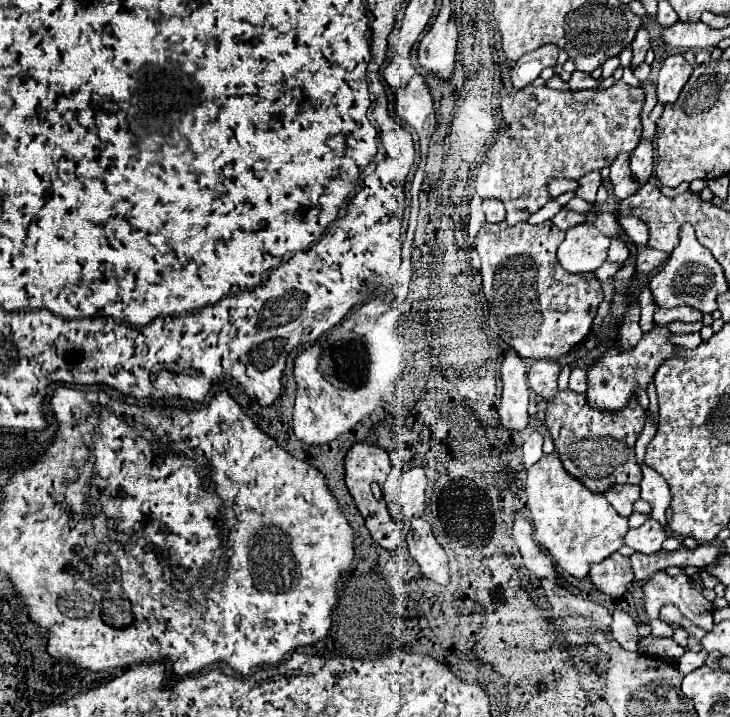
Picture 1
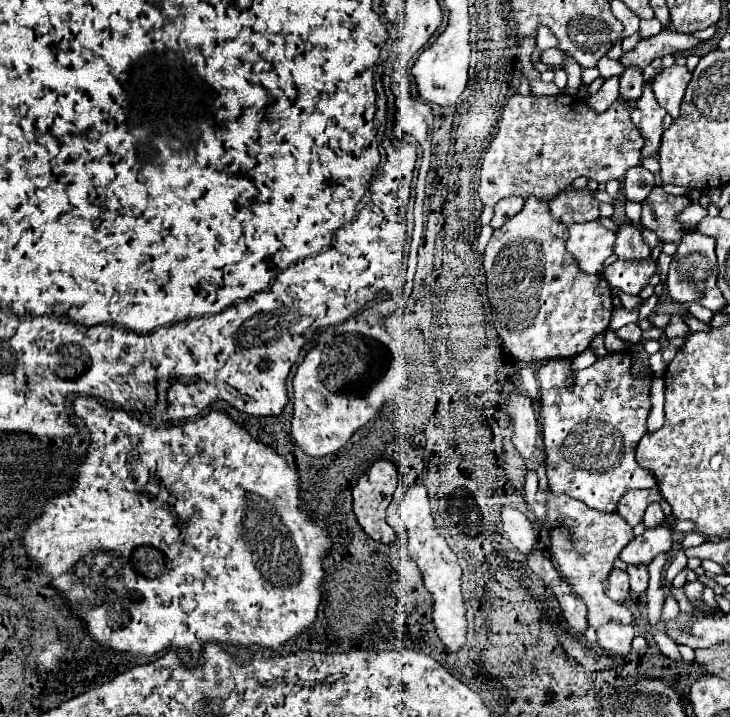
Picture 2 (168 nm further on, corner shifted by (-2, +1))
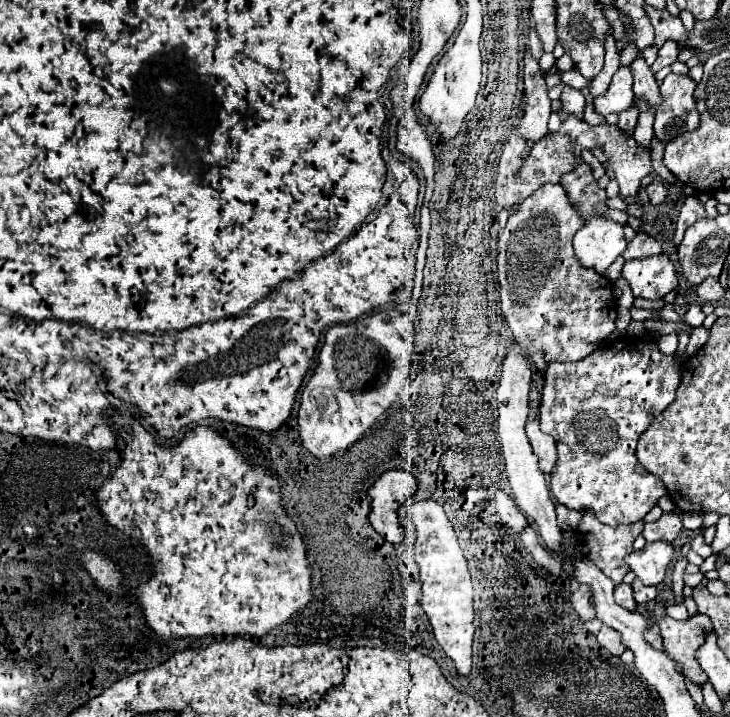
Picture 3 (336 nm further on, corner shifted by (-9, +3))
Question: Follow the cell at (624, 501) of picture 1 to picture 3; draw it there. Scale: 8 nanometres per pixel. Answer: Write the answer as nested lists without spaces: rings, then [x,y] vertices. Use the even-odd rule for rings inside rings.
[[[672,512],[663,513],[654,524],[644,524],[644,532],[642,536],[646,538],[646,542],[674,542],[683,529],[681,514]]]

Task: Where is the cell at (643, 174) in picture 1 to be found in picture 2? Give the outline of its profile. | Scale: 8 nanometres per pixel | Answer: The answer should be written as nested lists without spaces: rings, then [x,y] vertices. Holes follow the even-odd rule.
[[[643,88],[643,96],[637,102],[635,112],[631,114],[631,118],[635,120],[635,126],[639,128],[639,132],[645,138],[645,146],[641,150],[643,158],[647,156],[655,156],[659,152],[659,142],[661,142],[661,120],[665,116],[665,110],[657,104],[653,90],[651,88]]]

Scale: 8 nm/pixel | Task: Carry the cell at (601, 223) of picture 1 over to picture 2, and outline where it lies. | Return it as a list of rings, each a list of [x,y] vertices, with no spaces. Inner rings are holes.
[[[619,224],[617,242],[615,242],[615,254],[619,258],[623,258],[623,260],[643,260],[643,258],[649,258],[651,250],[643,242],[637,226]]]

